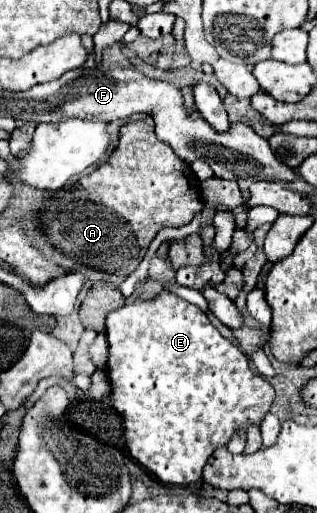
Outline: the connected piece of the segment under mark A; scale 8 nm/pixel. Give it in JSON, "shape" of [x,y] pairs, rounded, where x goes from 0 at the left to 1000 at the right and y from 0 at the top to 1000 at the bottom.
{"shape":[[[461,230],[448,238],[404,238],[379,253],[379,277],[366,292],[322,324],[303,327],[303,335],[259,343],[227,370],[170,374],[164,390],[145,394],[132,433],[158,472],[208,495],[246,503],[265,519],[404,538],[435,522],[461,499],[467,476],[511,441],[580,441],[631,405],[637,394],[625,347],[587,316],[574,316],[517,277],[492,269],[486,238],[479,230]]]}

